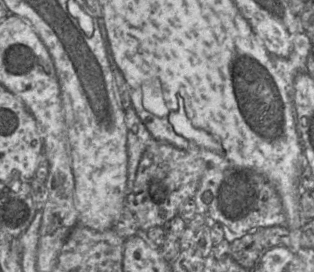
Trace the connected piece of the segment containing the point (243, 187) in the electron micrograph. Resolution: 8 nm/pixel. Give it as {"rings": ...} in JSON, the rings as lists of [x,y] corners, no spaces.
{"rings":[[[208,166],[193,197],[197,213],[209,222],[225,226],[233,238],[267,227],[287,227],[281,198],[275,187],[264,176],[242,170],[227,170]]]}

